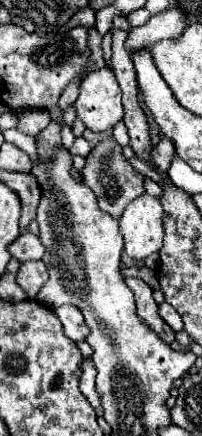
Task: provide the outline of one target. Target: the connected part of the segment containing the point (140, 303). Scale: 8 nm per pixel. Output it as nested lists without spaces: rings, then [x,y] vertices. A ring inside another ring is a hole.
[[[127,277],[125,283],[129,285],[129,289],[135,295],[135,303],[137,303],[137,315],[165,341],[171,343],[175,339],[173,329],[159,317],[159,305],[155,303],[153,295],[151,295],[151,287],[135,277]]]

